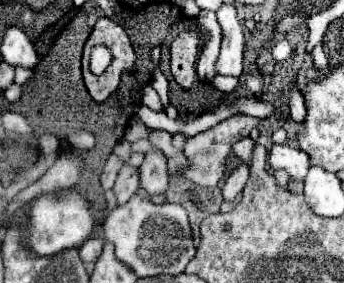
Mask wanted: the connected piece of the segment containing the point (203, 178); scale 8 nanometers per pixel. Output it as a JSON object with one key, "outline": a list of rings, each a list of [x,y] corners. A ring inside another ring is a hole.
{"outline":[[[235,114],[227,120],[223,120],[221,124],[189,138],[187,142],[191,142],[191,158],[189,158],[189,166],[185,166],[181,170],[181,176],[199,184],[199,186],[217,186],[217,182],[221,180],[223,172],[225,172],[225,162],[227,162],[227,154],[229,154],[229,146],[235,144],[241,138],[247,138],[249,132],[253,128],[259,126],[259,118],[253,116],[245,116],[245,114]]]}

